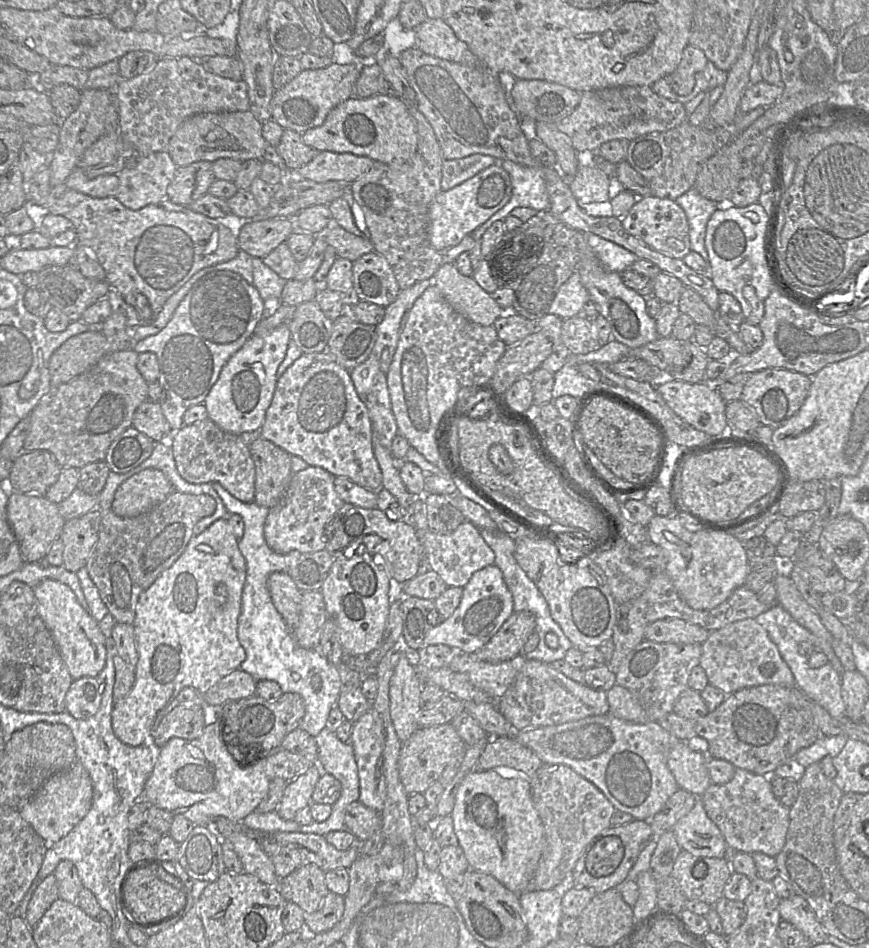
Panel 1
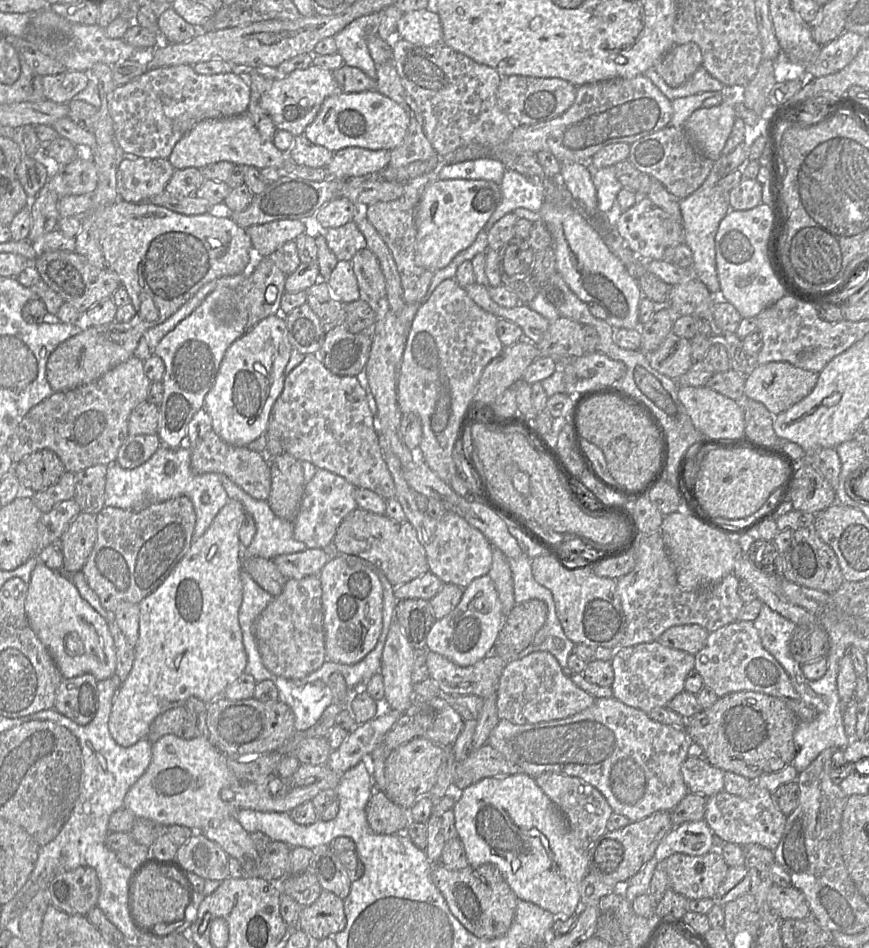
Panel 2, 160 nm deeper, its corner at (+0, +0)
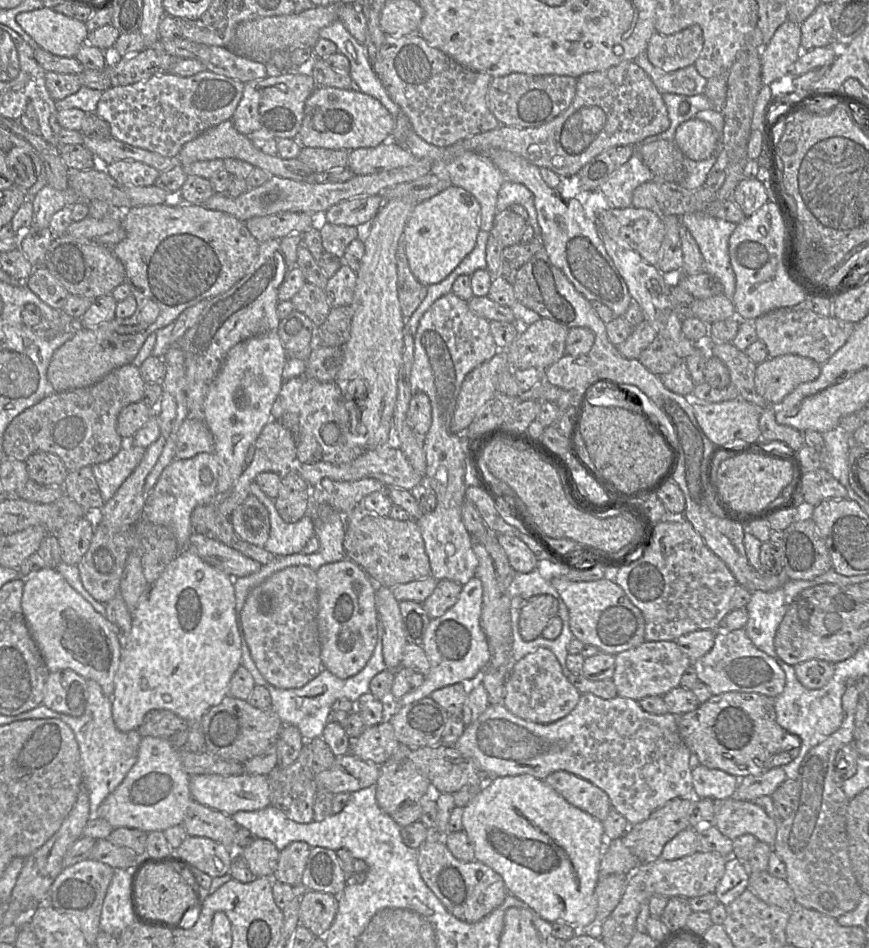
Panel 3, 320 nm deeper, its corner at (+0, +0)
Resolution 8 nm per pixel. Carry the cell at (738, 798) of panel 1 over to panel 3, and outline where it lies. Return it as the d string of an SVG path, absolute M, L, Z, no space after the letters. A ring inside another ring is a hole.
M733 797L717 801L713 825L731 840L745 834L755 836L773 847L779 820L771 818L760 806Z

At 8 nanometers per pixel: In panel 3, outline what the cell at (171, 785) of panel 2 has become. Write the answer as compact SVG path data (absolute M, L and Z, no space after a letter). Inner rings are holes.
M141 738L135 764L123 781L102 801L96 815L104 818L114 829L136 828L145 832L164 831L182 824L192 797L190 775L183 769L179 749L164 739Z

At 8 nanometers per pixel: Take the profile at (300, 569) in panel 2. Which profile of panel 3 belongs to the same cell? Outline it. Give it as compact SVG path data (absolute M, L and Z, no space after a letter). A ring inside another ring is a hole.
M216 503L196 507L190 516L193 533L215 539L243 555L267 564L275 559L275 555L251 543L242 540L234 531L230 517L224 516Z

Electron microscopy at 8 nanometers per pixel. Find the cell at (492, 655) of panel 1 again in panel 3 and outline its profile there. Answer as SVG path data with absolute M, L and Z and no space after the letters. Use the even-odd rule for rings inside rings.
M539 594L522 601L519 631L524 641L542 636L549 622L558 616L558 600L549 594Z

